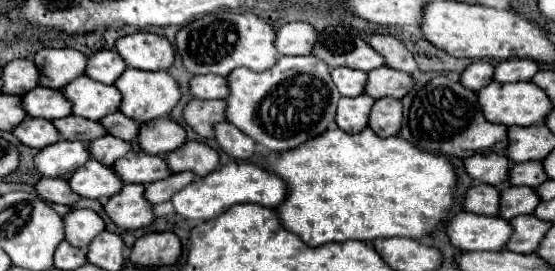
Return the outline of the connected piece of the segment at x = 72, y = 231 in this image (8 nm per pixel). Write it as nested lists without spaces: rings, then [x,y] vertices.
[[[70,210],[64,216],[64,238],[76,248],[86,248],[104,230],[104,220],[92,210]]]

